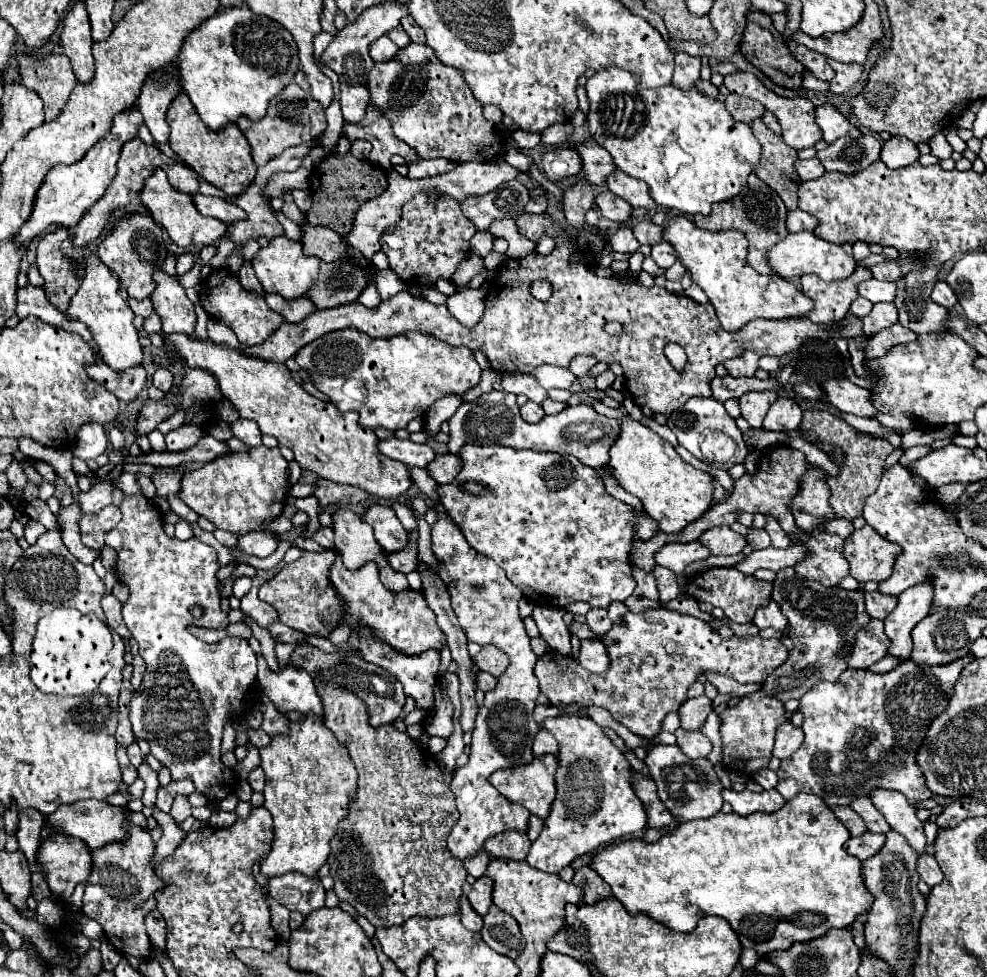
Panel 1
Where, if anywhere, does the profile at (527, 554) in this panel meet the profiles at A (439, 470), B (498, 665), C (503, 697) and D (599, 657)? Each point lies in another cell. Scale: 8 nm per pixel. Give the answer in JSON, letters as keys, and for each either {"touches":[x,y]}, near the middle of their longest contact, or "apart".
{"A":{"touches":[459,470]},"B":"apart","C":{"touches":[478,551]},"D":"apart"}

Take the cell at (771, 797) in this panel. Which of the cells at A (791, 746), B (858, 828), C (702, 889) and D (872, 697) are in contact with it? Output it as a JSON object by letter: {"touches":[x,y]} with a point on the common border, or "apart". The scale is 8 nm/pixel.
{"A":"apart","B":"apart","C":{"touches":[760,811]},"D":{"touches":[780,794]}}

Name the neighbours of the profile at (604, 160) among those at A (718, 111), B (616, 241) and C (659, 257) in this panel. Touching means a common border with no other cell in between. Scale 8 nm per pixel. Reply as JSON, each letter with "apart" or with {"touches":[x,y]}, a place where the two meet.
{"A":{"touches":[607,151]},"B":"apart","C":"apart"}

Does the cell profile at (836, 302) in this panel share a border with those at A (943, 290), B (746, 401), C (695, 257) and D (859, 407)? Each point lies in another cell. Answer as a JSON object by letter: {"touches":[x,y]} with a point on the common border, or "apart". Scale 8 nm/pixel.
{"A":"apart","B":"apart","C":{"touches":[810,300]},"D":"apart"}

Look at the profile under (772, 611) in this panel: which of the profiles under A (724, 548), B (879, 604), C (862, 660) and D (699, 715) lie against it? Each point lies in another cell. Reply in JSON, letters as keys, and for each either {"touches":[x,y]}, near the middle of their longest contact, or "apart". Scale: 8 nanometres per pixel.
{"A":"apart","B":"apart","C":"apart","D":"apart"}

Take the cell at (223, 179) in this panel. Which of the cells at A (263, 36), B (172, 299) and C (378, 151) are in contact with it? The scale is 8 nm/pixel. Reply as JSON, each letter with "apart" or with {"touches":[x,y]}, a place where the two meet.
{"A":{"touches":[201,118]},"B":"apart","C":"apart"}

